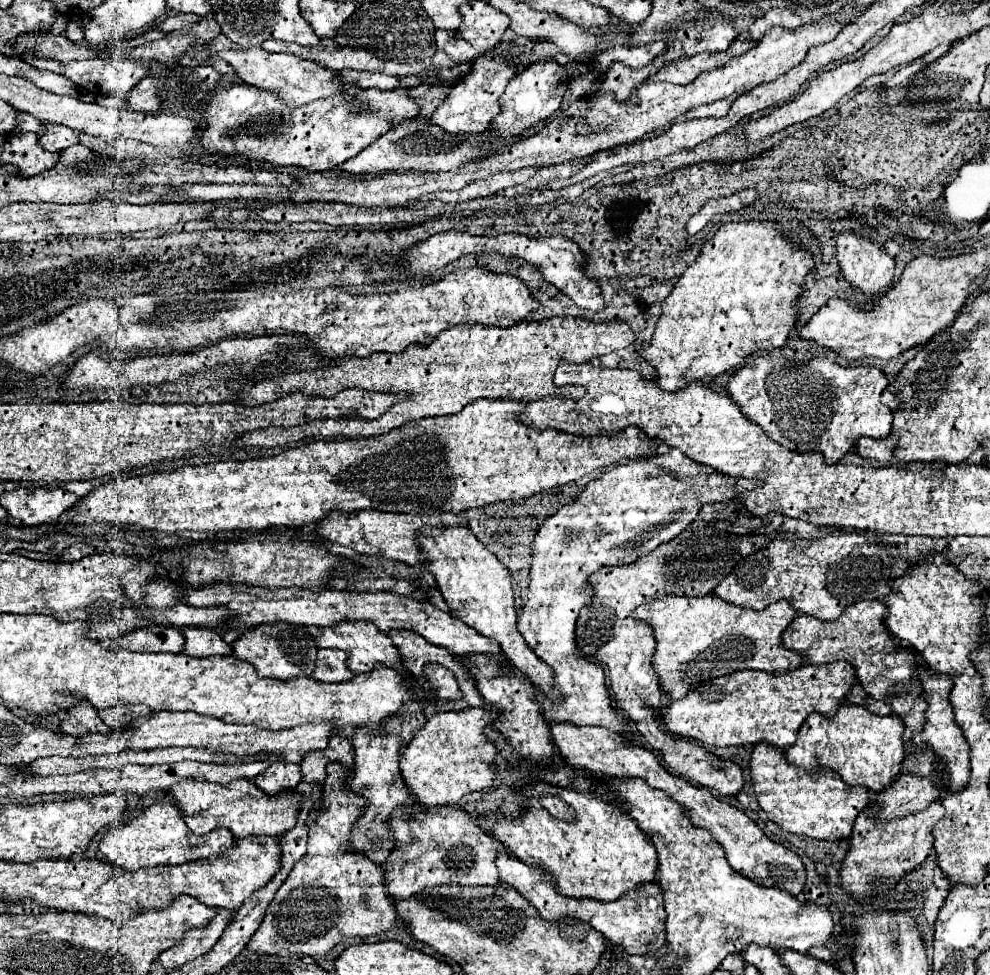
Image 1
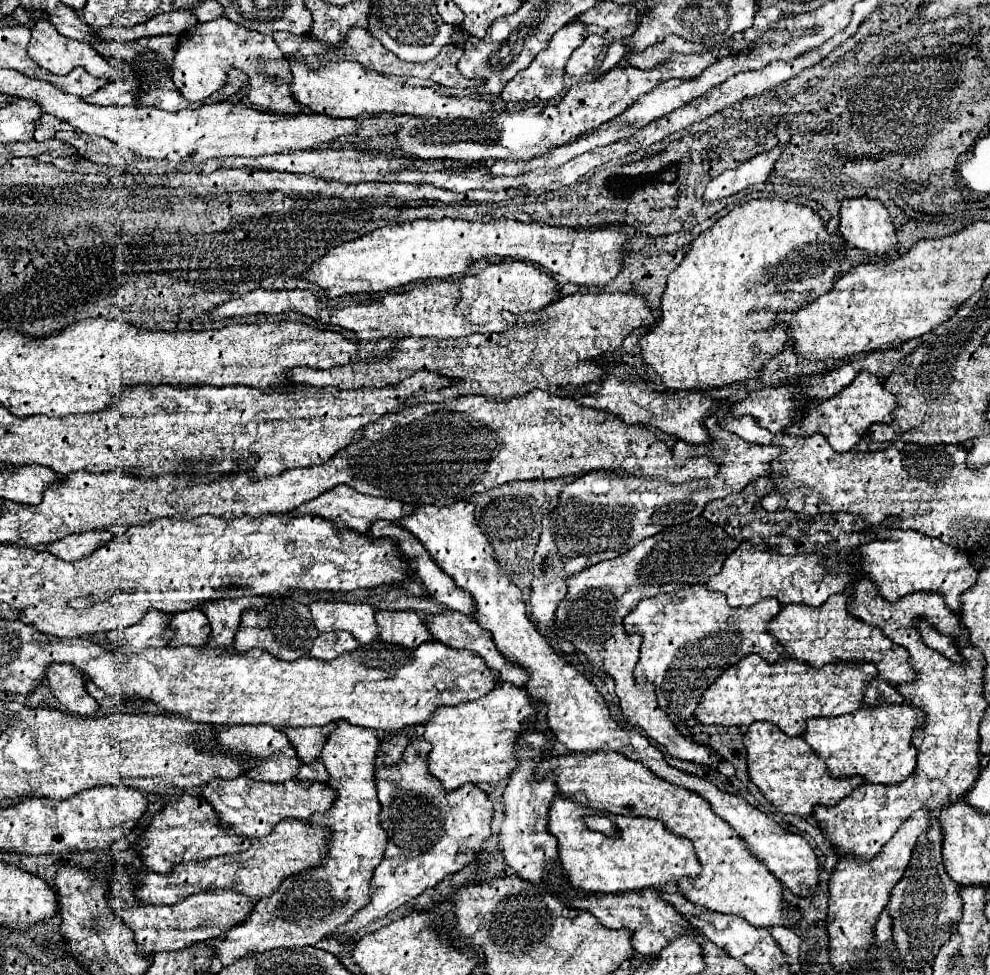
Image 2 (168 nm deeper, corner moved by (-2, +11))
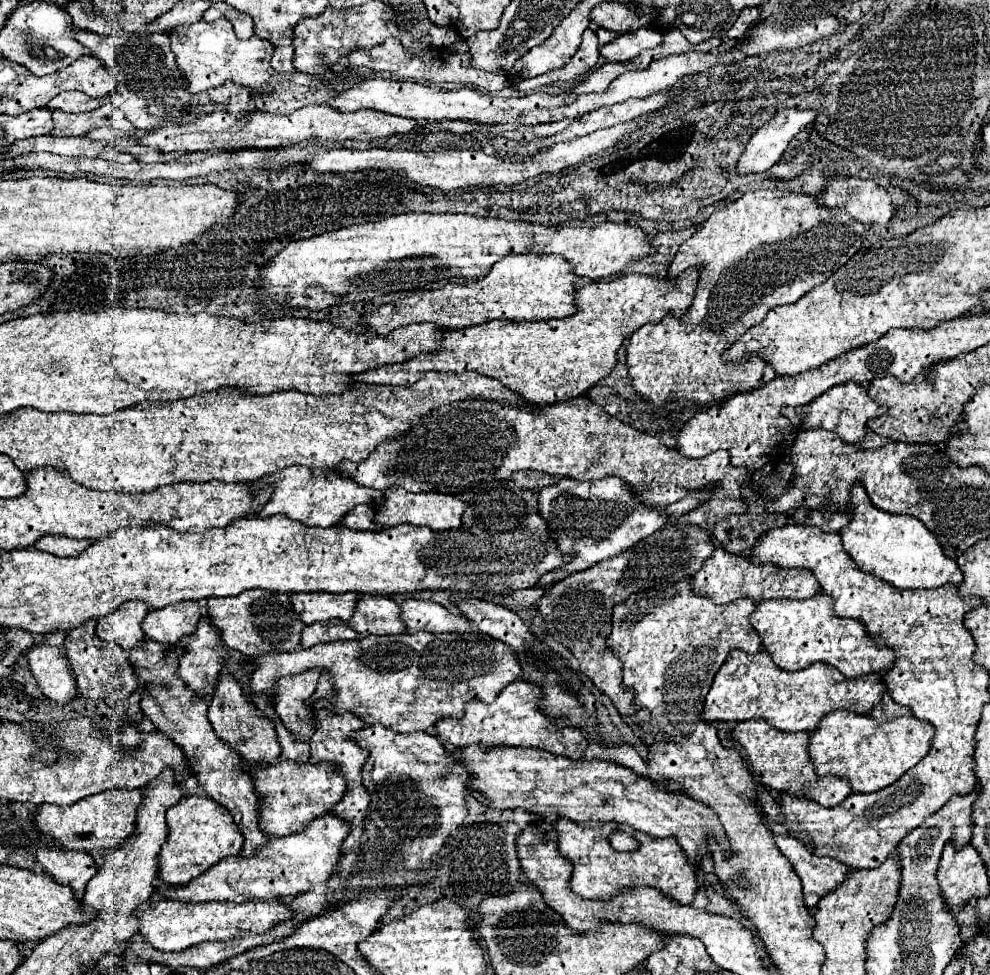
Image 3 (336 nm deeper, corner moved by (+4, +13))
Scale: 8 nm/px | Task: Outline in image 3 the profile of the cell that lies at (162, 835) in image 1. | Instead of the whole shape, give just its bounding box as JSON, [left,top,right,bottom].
[157,796,243,886]

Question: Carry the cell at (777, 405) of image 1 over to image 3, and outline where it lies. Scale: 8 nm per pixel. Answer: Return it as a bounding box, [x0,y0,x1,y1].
[781,382,887,444]

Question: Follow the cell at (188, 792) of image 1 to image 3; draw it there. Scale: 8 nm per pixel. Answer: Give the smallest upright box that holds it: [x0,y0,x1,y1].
[247,762,345,836]

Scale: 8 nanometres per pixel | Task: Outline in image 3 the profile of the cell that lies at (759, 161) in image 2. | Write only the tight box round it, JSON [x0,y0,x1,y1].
[735,108,815,176]

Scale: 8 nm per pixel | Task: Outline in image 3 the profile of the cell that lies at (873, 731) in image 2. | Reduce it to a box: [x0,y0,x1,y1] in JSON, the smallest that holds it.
[809,710,933,792]

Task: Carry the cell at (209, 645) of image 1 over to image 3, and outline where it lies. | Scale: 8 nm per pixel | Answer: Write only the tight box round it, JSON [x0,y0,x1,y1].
[143,602,201,644]

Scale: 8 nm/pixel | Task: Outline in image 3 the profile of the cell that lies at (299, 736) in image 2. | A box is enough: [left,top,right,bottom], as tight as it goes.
[275,670,319,742]

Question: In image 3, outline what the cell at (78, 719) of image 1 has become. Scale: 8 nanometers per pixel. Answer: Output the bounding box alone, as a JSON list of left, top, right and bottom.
[27,634,77,704]

